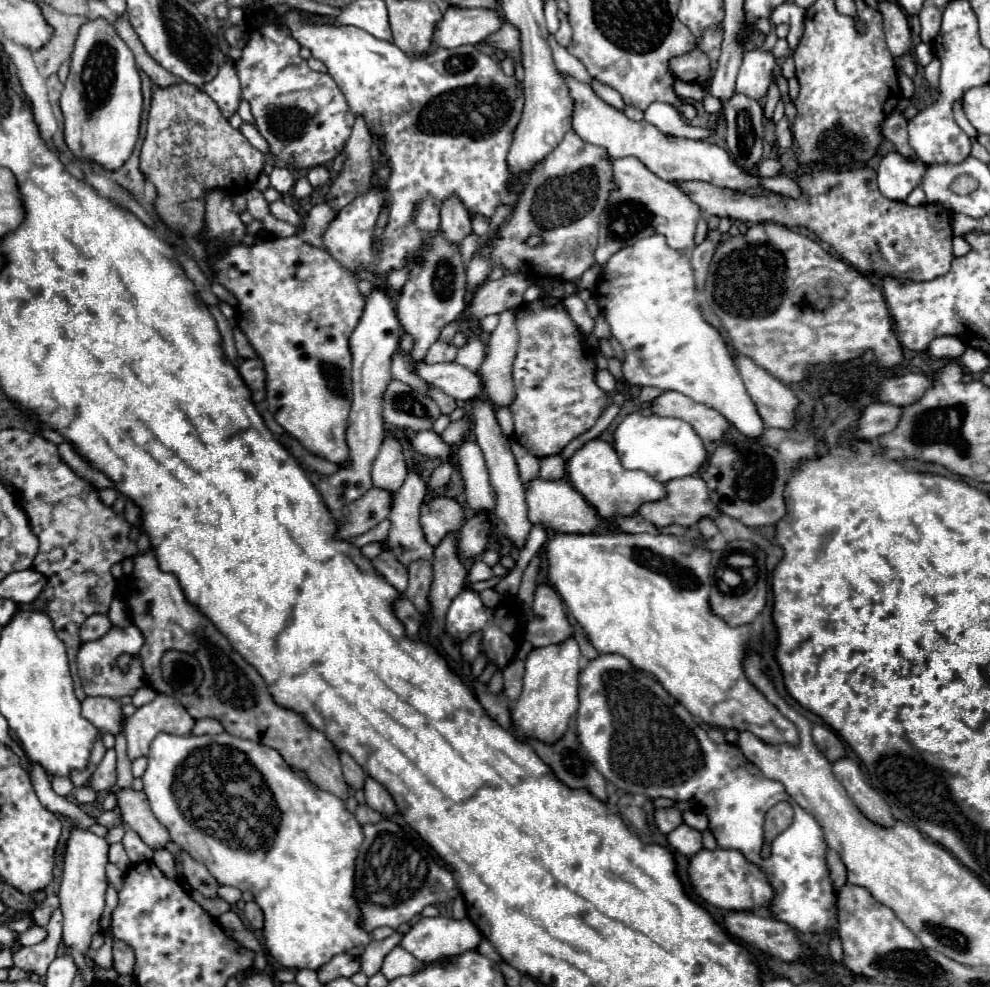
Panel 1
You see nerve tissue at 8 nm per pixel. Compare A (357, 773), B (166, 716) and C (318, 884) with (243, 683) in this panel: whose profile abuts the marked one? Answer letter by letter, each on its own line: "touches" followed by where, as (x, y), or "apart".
A: touches (342, 769)
B: touches (185, 708)
C: touches (287, 763)

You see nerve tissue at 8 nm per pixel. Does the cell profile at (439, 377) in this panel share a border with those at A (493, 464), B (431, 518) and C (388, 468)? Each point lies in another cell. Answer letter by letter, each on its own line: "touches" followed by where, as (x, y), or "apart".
A: touches (475, 397)
B: apart
C: apart

